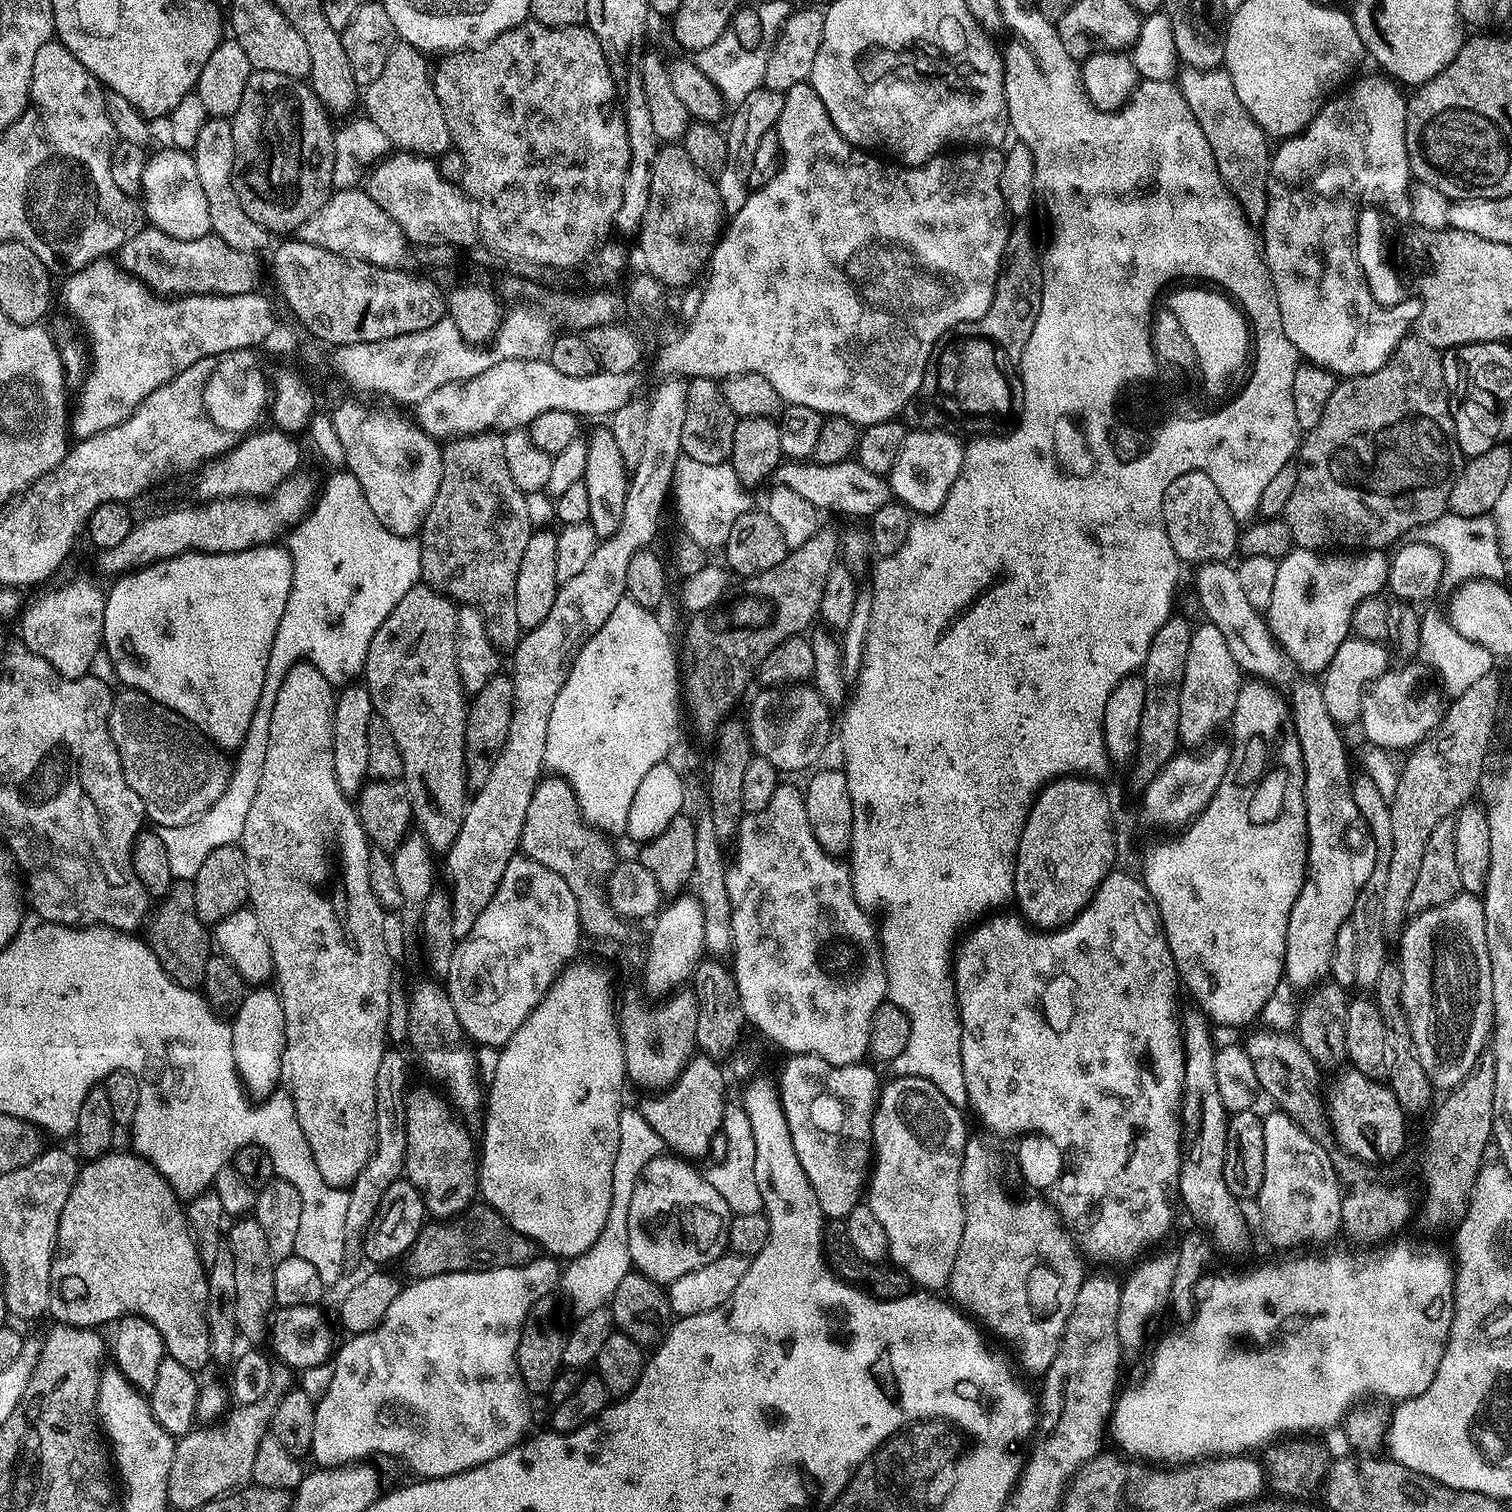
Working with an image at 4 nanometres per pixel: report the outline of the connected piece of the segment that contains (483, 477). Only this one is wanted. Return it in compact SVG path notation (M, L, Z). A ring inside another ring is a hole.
M479 432L476 436L457 436L443 445L442 482L420 527L418 539L421 581L457 605L478 609L496 651L511 654L522 635L514 607L514 582L518 582L518 566L522 563L522 553L526 550L526 542L530 542L534 525L530 522L526 493L518 490L514 478L510 478L503 441L501 433Z

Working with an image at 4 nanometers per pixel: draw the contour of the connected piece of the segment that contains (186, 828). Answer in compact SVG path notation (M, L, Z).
M234 760L232 771L229 773L227 790L214 806L185 824L157 827L156 831L165 843L166 858L170 861L170 870L175 879L195 879L199 866L202 866L202 862L212 850L217 849L218 846L239 843L243 839L246 816L258 792L262 773L262 764L260 764L260 772L244 772L244 768L240 768L240 763Z

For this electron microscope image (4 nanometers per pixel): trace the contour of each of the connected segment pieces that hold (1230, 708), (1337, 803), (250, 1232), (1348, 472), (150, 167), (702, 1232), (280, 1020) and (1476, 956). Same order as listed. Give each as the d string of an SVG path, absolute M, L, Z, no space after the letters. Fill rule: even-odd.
M1207 622L1201 624L1201 628L1196 626L1192 630L1190 650L1186 653L1186 674L1182 678L1182 698L1178 706L1180 744L1188 750L1207 745L1213 739L1211 736L1227 720L1229 723L1235 717L1242 683L1242 670L1234 654L1230 654L1230 646L1226 646L1222 630Z
M1319 683L1304 684L1290 698L1292 721L1302 750L1304 763L1304 805L1306 806L1306 826L1308 827L1308 870L1304 885L1294 902L1294 910L1290 910L1290 922L1286 926L1286 954L1284 955L1284 976L1287 983L1297 990L1311 990L1331 973L1332 959L1335 956L1335 939L1338 930L1352 919L1354 902L1358 898L1360 888L1366 886L1366 878L1370 878L1369 853L1352 852L1348 845L1348 827L1357 823L1358 813L1354 806L1352 793L1353 777L1348 776L1348 748L1340 737L1341 729L1327 713L1323 702L1323 690Z
M240 1218L233 1224L236 1225L232 1229L227 1229L226 1240L234 1252L234 1287L238 1290L238 1303L234 1306L236 1327L241 1337L260 1340L264 1332L266 1336L270 1313L277 1307L275 1274L278 1261L270 1252L266 1233L254 1218Z
M1409 334L1400 341L1400 345L1392 351L1387 362L1378 370L1365 376L1350 376L1341 379L1336 385L1334 394L1330 394L1330 402L1326 402L1326 410L1322 410L1322 422L1318 426L1307 429L1298 449L1300 469L1296 472L1296 481L1292 484L1292 493L1284 504L1282 518L1290 526L1292 542L1298 548L1313 550L1336 550L1339 544L1345 544L1348 550L1384 550L1397 542L1403 541L1407 534L1429 524L1448 512L1450 490L1454 490L1454 482L1461 468L1466 463L1464 451L1458 446L1454 418L1448 405L1448 383L1444 380L1444 357L1434 347L1422 342L1414 334Z
M165 146L155 155L152 154L143 172L141 195L145 219L171 237L193 241L211 233L206 194L198 179L197 164L189 151Z
M675 1154L658 1155L641 1170L634 1186L634 1198L630 1198L628 1249L633 1269L661 1286L670 1286L682 1278L682 1274L690 1274L690 1270L698 1270L714 1262L714 1258L725 1255L728 1248L728 1207L722 1194L718 1194L718 1190L714 1190L708 1181L707 1175L696 1168L699 1167Z
M256 986L251 989L245 995L244 1001L240 1003L240 1009L237 1010L230 1020L232 1026L232 1045L234 1046L234 1062L236 1063L236 1069L240 1075L240 1082L244 1085L244 1091L248 1093L252 1098L268 1098L272 1091L276 1088L276 1083L280 1080L280 1072L285 1071L284 1067L284 1015L282 1014L282 1002L279 995L271 987L268 986Z
M1461 894L1442 906L1425 908L1413 915L1398 937L1402 970L1402 1002L1412 1035L1412 1047L1430 1078L1433 1089L1456 1088L1476 1067L1492 1035L1490 954L1486 951L1486 918L1484 901L1479 895Z

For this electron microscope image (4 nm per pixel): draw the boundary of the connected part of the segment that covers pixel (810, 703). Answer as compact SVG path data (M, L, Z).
M807 683L790 684L787 686L768 686L752 700L746 715L748 736L752 739L752 750L757 756L765 756L774 765L777 773L800 772L803 768L811 769L816 759L824 752L828 744L828 735L834 732L834 716L830 713L830 706L821 698L815 687Z

